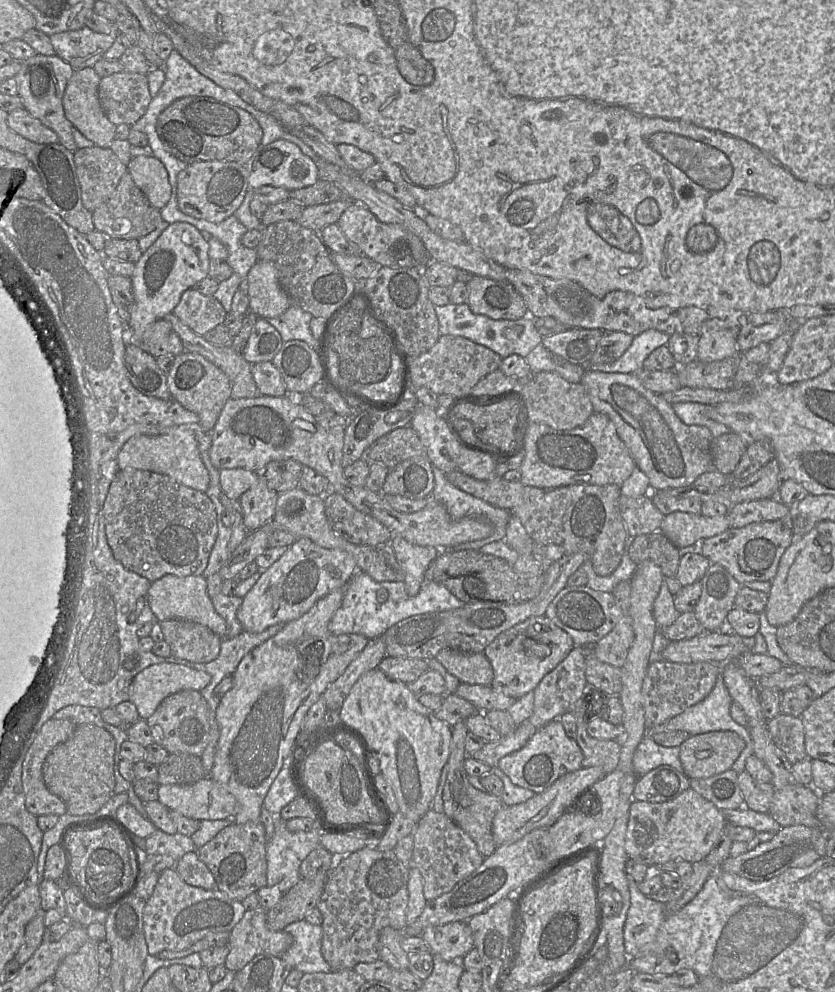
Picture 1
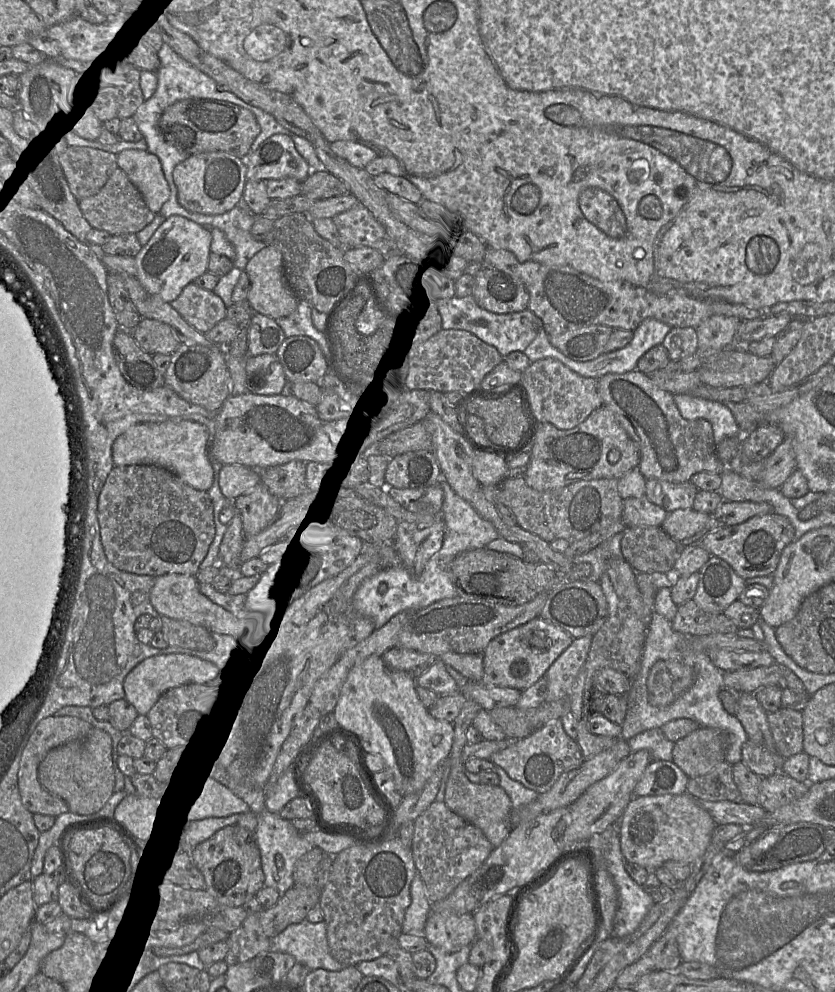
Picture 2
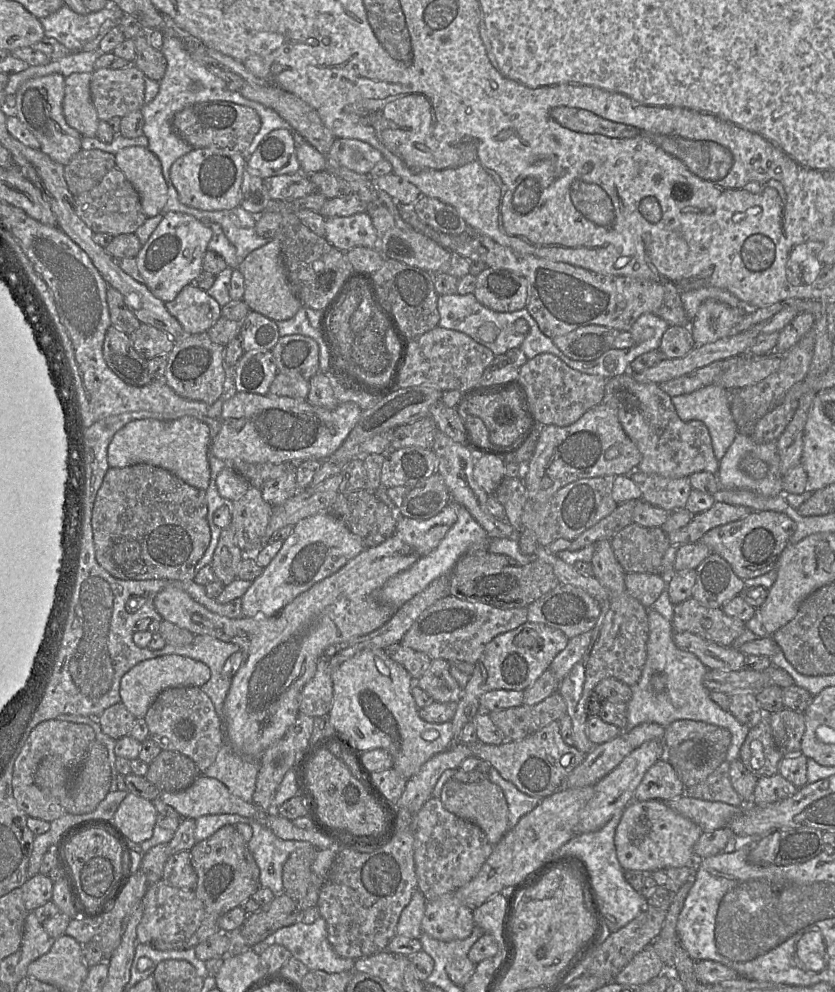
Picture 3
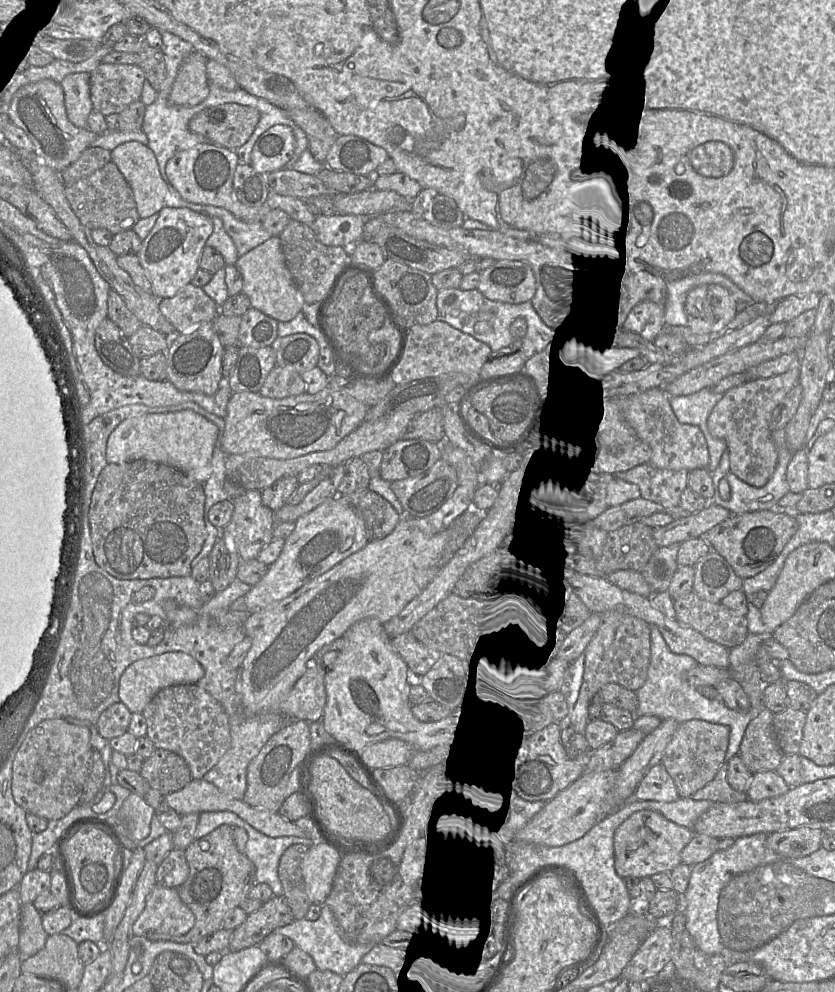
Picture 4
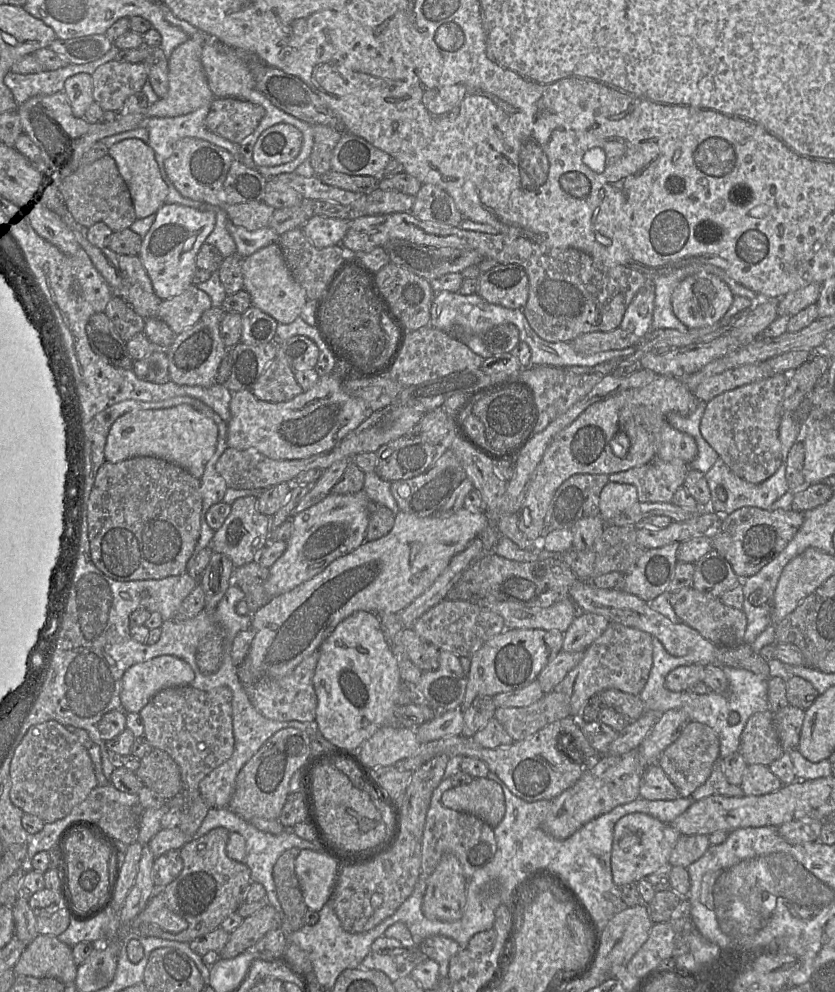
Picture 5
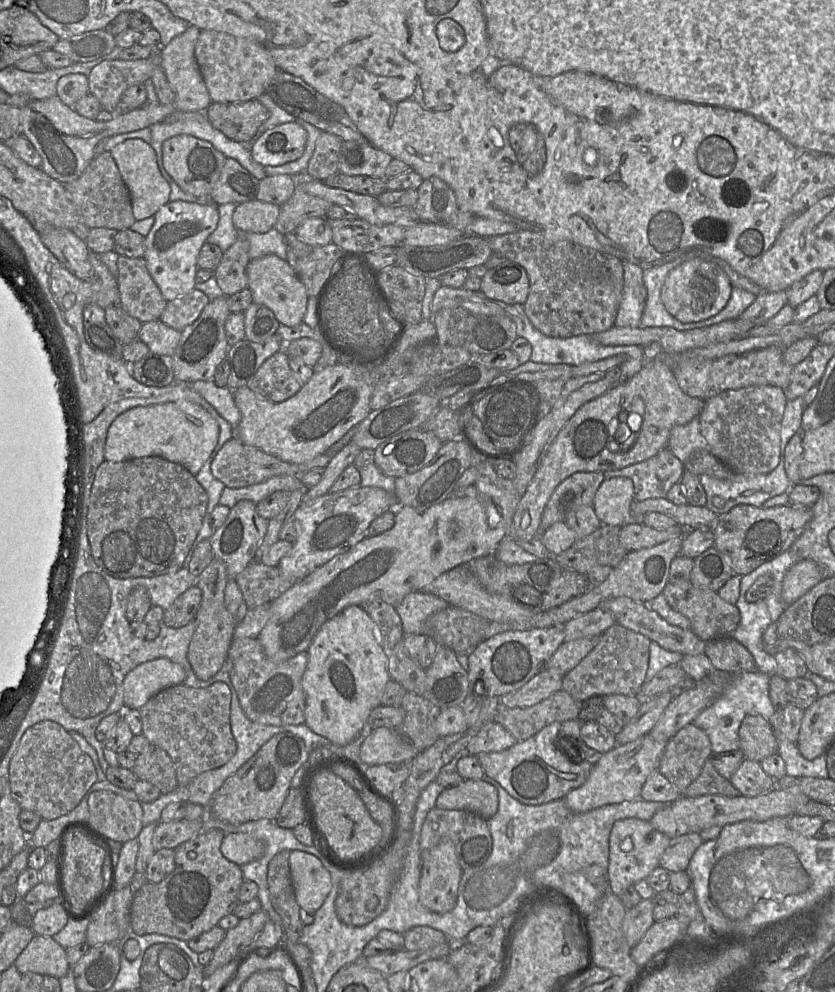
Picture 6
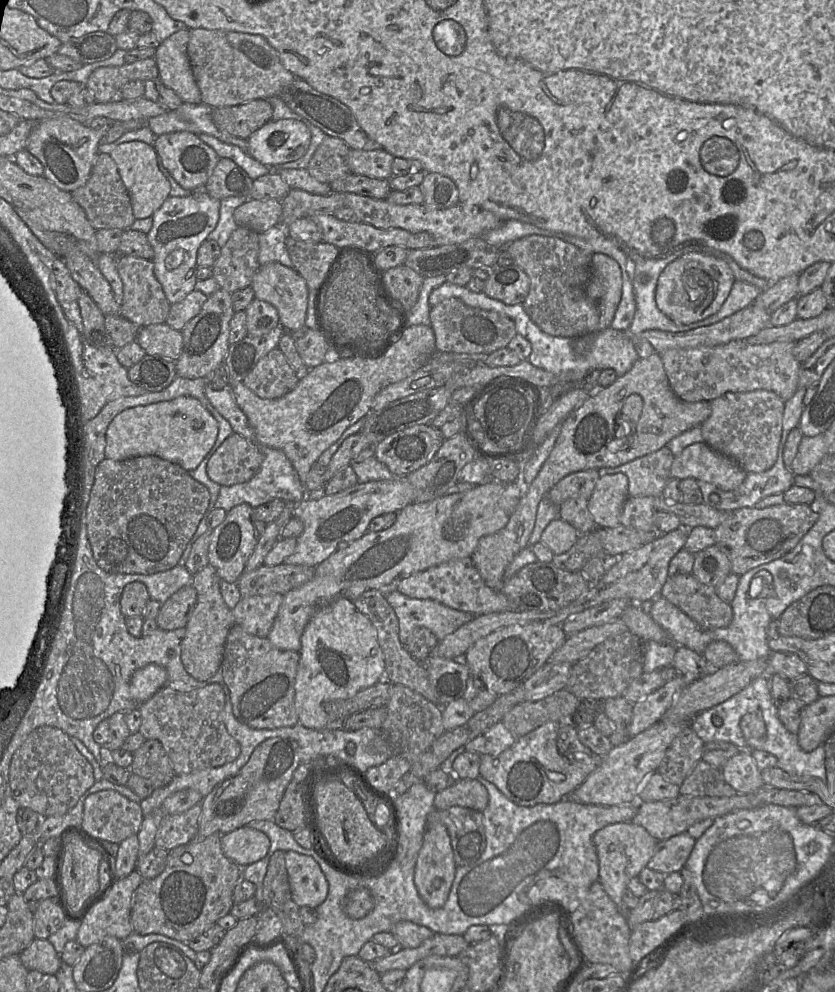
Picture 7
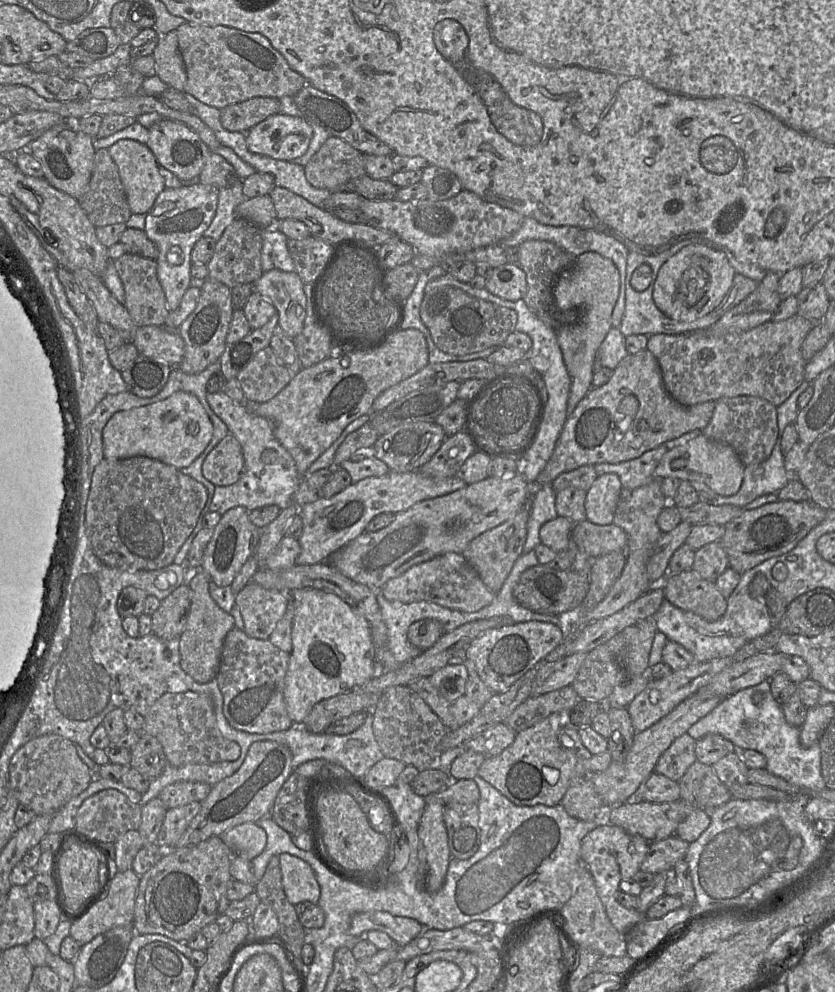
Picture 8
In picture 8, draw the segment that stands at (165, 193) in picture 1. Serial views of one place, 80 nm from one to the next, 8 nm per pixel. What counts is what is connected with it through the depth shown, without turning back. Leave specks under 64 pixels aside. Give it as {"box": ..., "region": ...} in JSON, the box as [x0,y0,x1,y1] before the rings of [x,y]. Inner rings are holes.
{"box":[109,139,166,214],"region":[[[124,139],[113,144],[109,154],[118,167],[120,180],[125,190],[129,208],[133,214],[147,214],[157,196],[166,188],[165,180],[159,172],[159,164],[146,144]]]}

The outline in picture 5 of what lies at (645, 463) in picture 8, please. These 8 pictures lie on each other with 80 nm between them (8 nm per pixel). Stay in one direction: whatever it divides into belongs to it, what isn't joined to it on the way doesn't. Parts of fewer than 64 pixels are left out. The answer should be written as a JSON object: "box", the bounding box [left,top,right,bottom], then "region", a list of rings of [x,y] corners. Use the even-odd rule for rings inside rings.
{"box":[608,458,688,502],"region":[[[654,458],[639,467],[608,475],[609,481],[632,484],[637,488],[639,502],[672,502],[676,490],[683,486],[688,464]]]}

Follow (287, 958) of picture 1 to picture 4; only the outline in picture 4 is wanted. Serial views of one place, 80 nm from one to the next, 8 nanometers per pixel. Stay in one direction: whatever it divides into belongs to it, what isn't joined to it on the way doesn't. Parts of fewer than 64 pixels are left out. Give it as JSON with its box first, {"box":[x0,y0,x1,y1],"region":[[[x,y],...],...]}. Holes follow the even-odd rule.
{"box":[273,904,377,976],"region":[[[324,904],[321,906],[321,915],[316,921],[308,921],[305,918],[294,920],[289,925],[278,928],[273,932],[277,932],[289,938],[295,947],[308,954],[312,958],[316,969],[331,971],[341,976],[355,969],[372,947],[377,946],[349,945],[345,943],[336,930],[336,920],[333,912]]]}

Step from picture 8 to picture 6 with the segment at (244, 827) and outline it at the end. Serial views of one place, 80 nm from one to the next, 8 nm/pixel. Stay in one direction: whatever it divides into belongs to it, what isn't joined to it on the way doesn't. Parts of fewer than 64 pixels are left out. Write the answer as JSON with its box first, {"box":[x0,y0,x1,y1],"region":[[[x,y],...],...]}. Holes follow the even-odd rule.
{"box":[220,833,266,866],"region":[[[227,833],[220,850],[226,859],[242,866],[262,858],[266,844],[246,833]]]}

